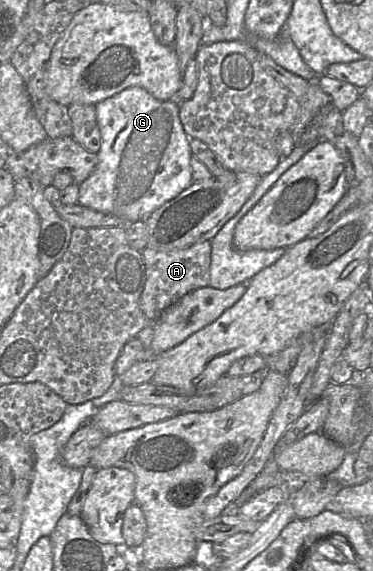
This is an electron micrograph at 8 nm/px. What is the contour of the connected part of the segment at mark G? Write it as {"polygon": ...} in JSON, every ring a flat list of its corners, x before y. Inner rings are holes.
{"polygon":[[140,87,127,88,95,105,101,133,98,163,92,174,80,183,78,204,114,215,131,224,143,221,155,210,176,198,192,184,190,138,180,120,177,100,161,101]]}

